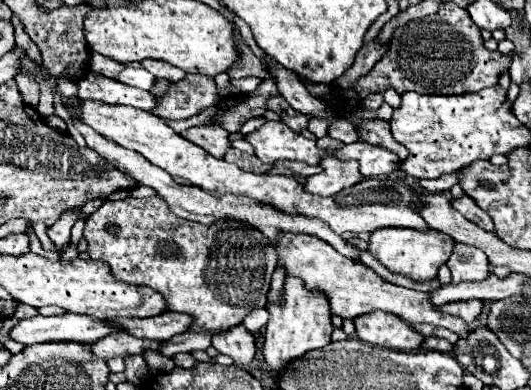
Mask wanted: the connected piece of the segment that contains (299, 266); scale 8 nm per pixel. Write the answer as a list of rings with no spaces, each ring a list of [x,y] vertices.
[[[281,234],[281,240],[277,242],[275,248],[279,254],[279,262],[285,266],[285,274],[303,278],[305,284],[313,290],[315,288],[323,290],[329,296],[331,312],[341,318],[357,318],[367,312],[383,310],[401,316],[401,320],[409,324],[429,322],[435,326],[449,328],[455,334],[459,334],[459,338],[465,338],[471,332],[469,324],[463,322],[459,316],[451,316],[435,308],[429,300],[429,292],[417,292],[403,286],[395,286],[383,280],[375,270],[367,268],[363,262],[353,262],[341,256],[335,248],[329,248],[329,244],[325,244],[323,240],[305,234]]]

